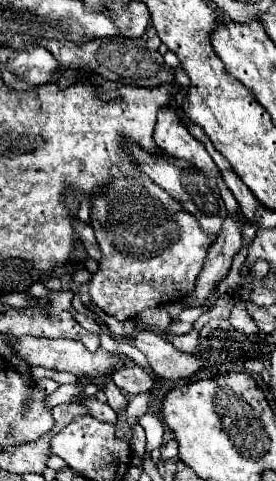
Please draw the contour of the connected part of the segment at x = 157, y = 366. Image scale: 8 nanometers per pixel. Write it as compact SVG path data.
M148 329L136 331L130 341L146 355L152 371L162 379L188 379L194 371L206 367L200 359L174 349L166 339Z

